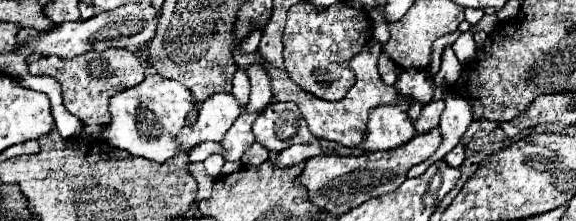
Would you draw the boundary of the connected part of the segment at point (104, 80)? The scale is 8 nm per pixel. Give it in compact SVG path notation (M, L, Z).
M107 49L107 51L87 51L69 61L61 61L59 57L39 57L29 63L29 71L33 75L51 75L63 87L63 103L69 113L73 113L83 123L83 137L99 137L103 125L109 125L109 99L121 89L129 89L139 85L145 79L145 69L141 67L135 53L127 49Z

